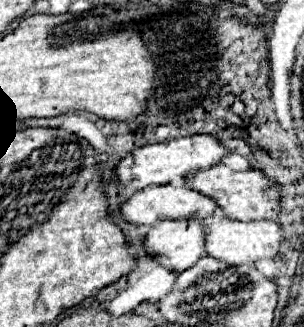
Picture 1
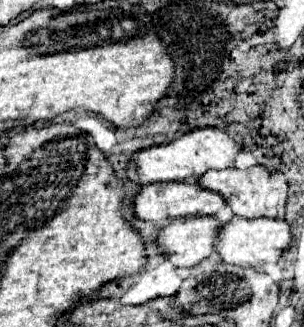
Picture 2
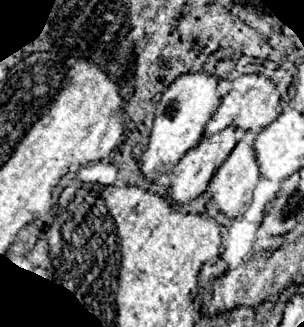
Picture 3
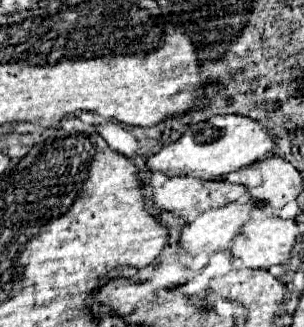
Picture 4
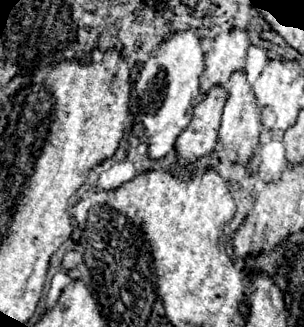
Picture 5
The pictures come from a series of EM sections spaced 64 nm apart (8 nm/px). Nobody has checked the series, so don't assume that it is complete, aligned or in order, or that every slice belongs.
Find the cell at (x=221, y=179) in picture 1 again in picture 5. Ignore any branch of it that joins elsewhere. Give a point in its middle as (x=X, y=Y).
(x=226, y=52)

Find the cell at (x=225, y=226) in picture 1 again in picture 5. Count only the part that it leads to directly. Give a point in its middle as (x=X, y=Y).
(x=279, y=90)

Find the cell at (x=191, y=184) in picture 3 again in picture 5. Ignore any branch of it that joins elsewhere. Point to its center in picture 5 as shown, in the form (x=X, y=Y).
(x=200, y=138)

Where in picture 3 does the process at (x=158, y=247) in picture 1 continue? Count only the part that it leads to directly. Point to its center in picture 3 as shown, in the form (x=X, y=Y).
(x=232, y=189)

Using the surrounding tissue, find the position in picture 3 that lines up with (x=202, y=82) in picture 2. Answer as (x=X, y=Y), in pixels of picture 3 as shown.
(x=132, y=70)

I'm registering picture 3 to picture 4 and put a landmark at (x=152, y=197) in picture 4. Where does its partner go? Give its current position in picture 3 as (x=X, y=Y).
(x=175, y=188)

